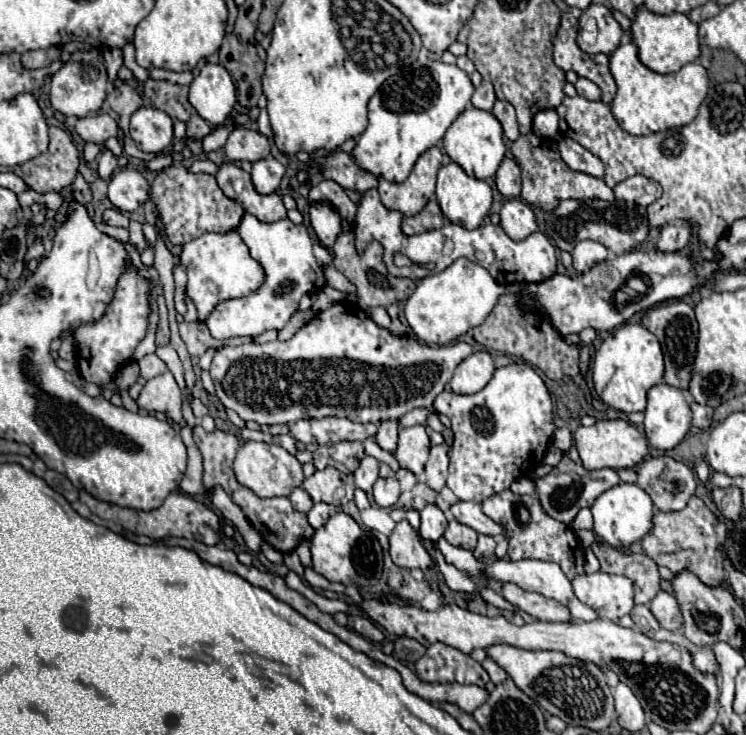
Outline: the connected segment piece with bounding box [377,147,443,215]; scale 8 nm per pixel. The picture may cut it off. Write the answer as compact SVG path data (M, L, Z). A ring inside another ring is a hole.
M431 147L417 159L411 175L403 183L389 183L379 179L377 189L383 205L403 215L417 215L435 193L435 177L441 167L441 157L441 149Z

